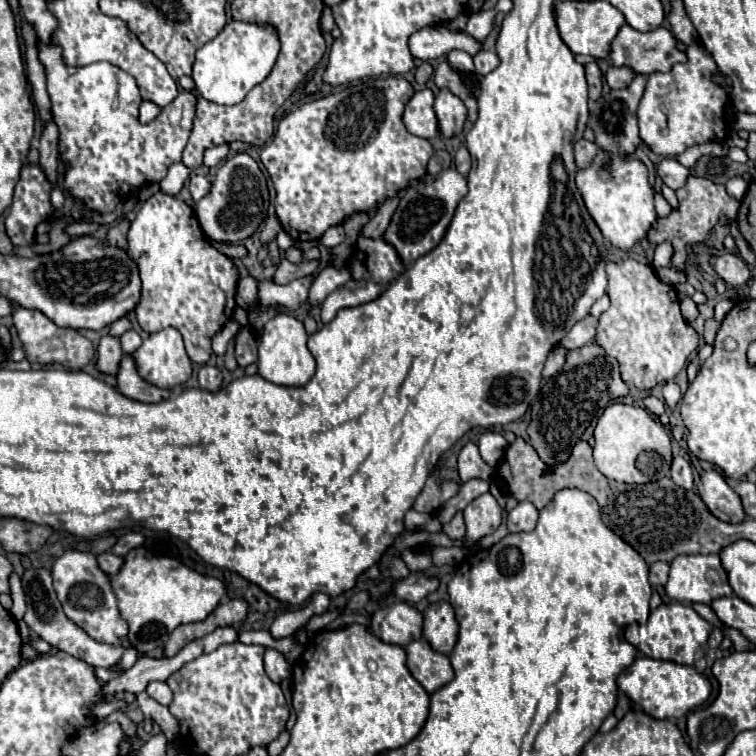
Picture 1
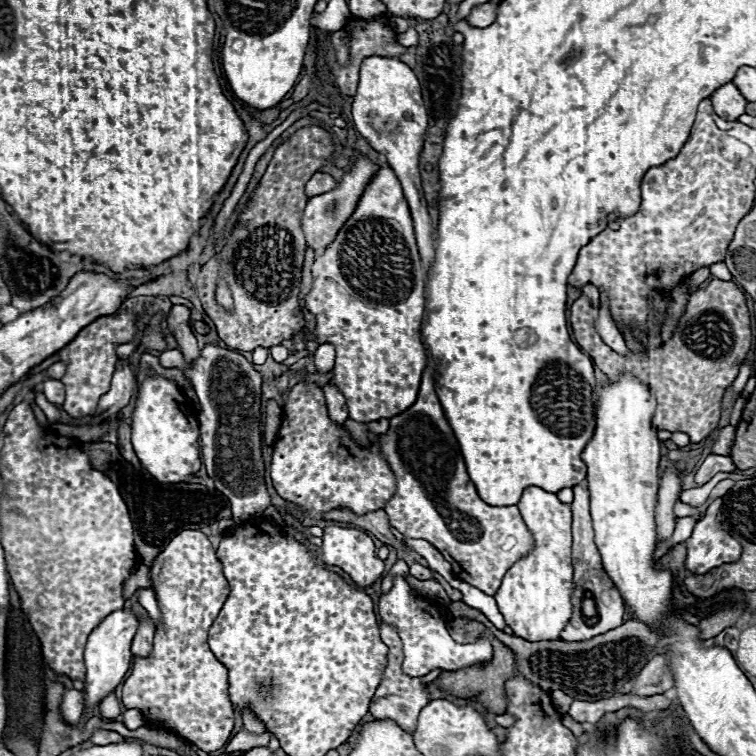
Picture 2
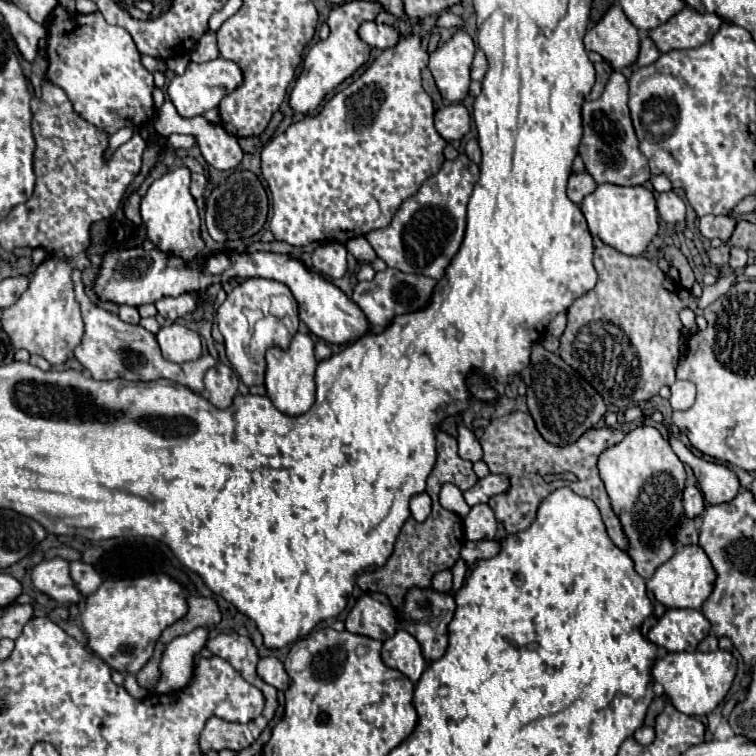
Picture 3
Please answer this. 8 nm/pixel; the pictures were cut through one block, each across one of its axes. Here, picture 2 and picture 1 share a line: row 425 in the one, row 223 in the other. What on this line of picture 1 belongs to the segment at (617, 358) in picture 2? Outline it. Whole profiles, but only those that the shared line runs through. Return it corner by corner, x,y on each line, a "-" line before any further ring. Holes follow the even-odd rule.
690,174
686,184
680,190
676,190
676,198
678,198
678,208
672,208
672,212
666,218
656,218
656,222
648,232
648,242
656,246
662,242
670,242
674,246
670,268
678,272
686,272
688,246
700,244
702,240
706,240
710,230
718,224
720,216
738,214
740,202
736,202
736,198
732,198
724,190
724,184
718,184
708,176
694,176
694,174

